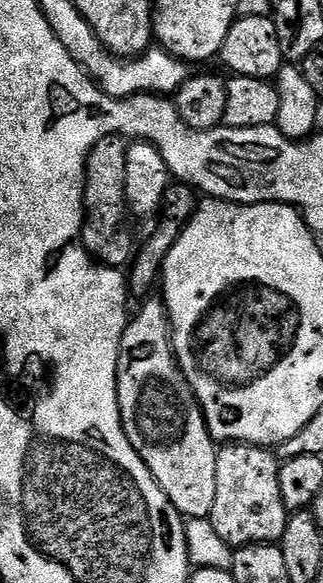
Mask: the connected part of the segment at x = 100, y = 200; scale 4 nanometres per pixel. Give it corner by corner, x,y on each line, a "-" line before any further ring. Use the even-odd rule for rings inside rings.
122,135
101,137
101,141
93,145
87,158
87,172
83,182
83,248
91,254
92,259
102,263
104,267
126,268
134,260
137,250
135,231
131,228
133,216
127,209
125,197
125,157
128,146
128,140

